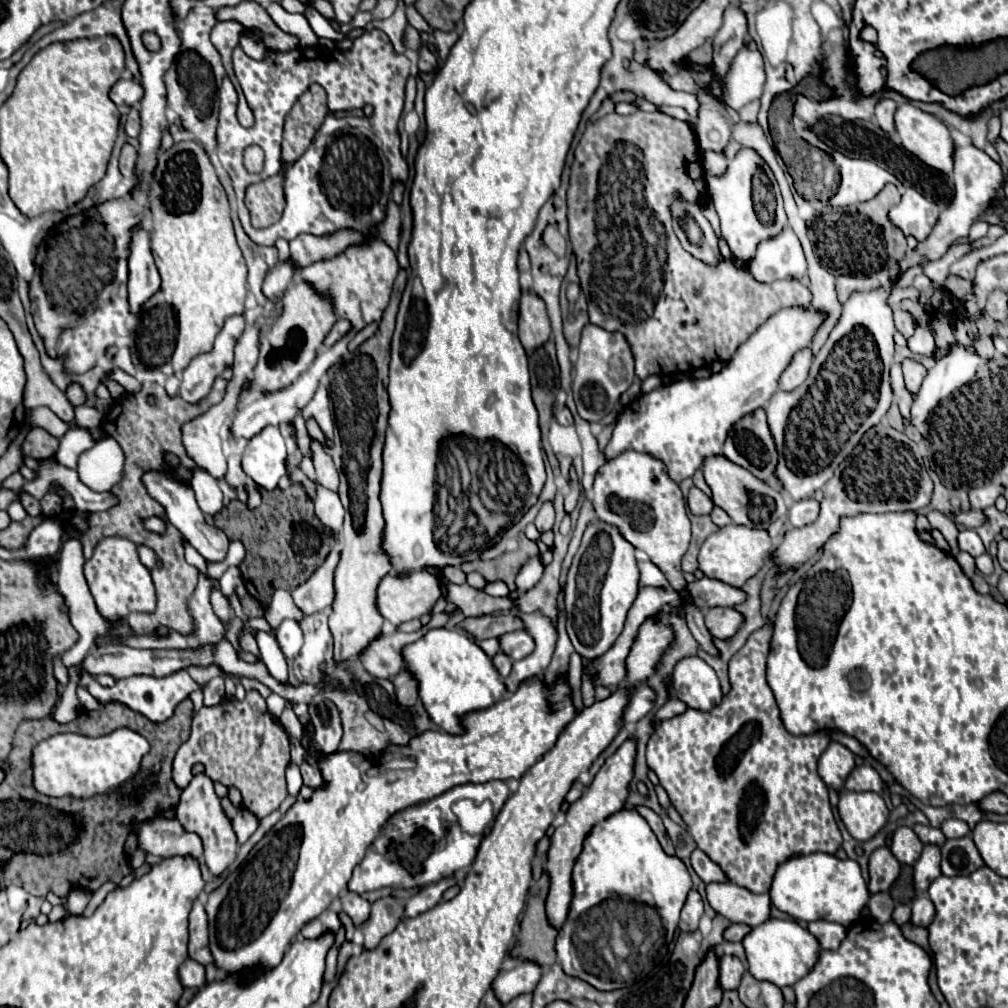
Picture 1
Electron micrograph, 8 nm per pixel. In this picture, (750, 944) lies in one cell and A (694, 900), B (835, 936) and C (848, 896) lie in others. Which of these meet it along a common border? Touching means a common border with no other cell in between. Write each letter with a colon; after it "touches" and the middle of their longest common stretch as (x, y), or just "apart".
A: apart
B: touches (814, 936)
C: touches (792, 918)

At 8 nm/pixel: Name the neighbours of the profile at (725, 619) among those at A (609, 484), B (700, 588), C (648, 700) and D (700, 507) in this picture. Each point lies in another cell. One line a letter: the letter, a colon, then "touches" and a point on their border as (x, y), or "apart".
A: touches (705, 625)
B: touches (718, 605)
C: apart
D: apart

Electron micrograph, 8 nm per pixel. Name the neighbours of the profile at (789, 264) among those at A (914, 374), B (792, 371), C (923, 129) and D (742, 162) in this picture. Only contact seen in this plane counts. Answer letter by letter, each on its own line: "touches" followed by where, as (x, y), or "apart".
A: apart
B: apart
C: apart
D: touches (764, 241)

